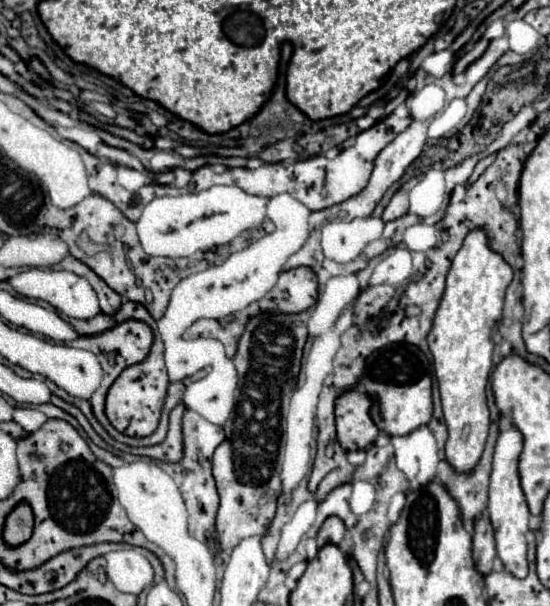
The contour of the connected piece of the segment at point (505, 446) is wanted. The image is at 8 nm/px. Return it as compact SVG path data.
M513 426L499 434L495 456L493 456L493 472L489 482L489 520L495 532L497 556L501 558L505 570L515 578L525 578L529 572L527 564L527 540L525 534L529 530L529 508L517 478L517 454L521 454L521 434L513 430Z

